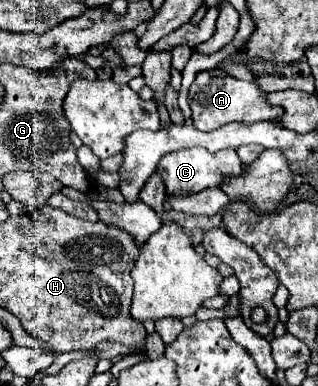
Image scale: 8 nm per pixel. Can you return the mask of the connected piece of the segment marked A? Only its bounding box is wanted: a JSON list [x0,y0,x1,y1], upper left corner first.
[190,70,282,130]

